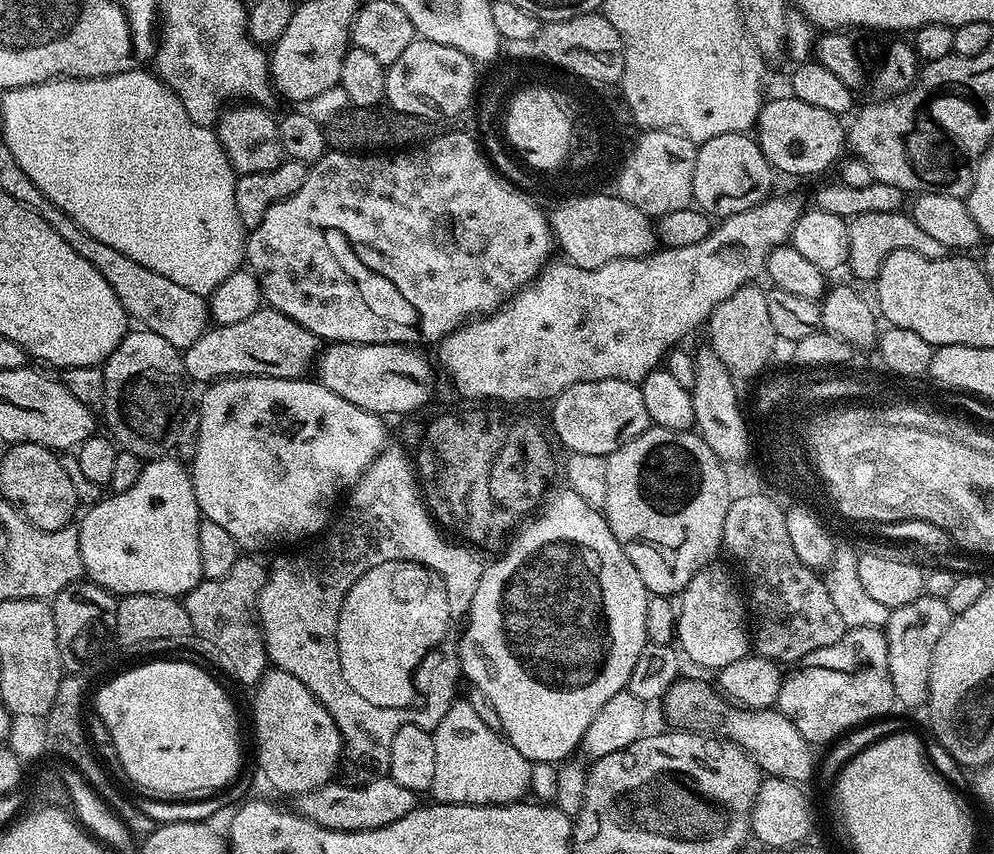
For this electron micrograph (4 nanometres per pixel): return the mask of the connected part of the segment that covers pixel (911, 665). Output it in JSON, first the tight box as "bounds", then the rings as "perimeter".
{"bounds":[883,594,953,708],"perimeter":[[[927,594],[914,602],[906,602],[906,606],[891,609],[883,633],[888,643],[890,682],[894,686],[896,704],[899,707],[916,708],[919,704],[920,707],[927,705],[932,651],[940,635],[948,629],[953,615],[944,599],[939,600]]]}

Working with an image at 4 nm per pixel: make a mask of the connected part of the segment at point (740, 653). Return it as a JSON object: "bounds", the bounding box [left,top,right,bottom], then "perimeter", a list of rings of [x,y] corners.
{"bounds":[675,566,750,670],"perimeter":[[[709,566],[703,568],[698,574],[694,574],[694,578],[690,578],[690,582],[684,587],[683,592],[679,593],[675,634],[679,651],[685,657],[688,655],[700,668],[713,668],[713,670],[730,666],[730,662],[738,662],[750,652],[750,628],[749,625],[748,628],[744,625],[744,616],[746,620],[745,601],[738,588],[738,593],[736,593],[731,578],[722,569],[716,567]]]}

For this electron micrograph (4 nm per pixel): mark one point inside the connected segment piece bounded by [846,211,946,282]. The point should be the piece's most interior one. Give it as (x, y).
(873, 237)

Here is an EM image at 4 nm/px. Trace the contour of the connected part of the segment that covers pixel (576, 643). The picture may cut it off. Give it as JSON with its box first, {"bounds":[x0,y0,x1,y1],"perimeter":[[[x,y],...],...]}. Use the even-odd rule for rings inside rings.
{"bounds":[458,496,649,765],"perimeter":[[[564,496],[564,500],[554,502],[552,512],[548,512],[548,516],[540,520],[540,524],[532,524],[532,528],[528,528],[528,532],[524,532],[524,536],[516,540],[516,548],[508,551],[505,560],[481,571],[478,590],[474,590],[474,602],[466,617],[468,629],[460,640],[460,648],[458,647],[459,671],[464,676],[468,675],[472,688],[482,690],[482,694],[490,698],[490,706],[498,710],[503,735],[516,747],[518,754],[537,765],[555,765],[557,762],[567,761],[579,749],[580,741],[586,734],[586,726],[594,722],[594,714],[598,714],[598,710],[602,710],[602,706],[606,706],[606,702],[610,702],[614,694],[623,692],[628,687],[634,662],[638,662],[638,654],[642,654],[645,644],[648,643],[646,602],[649,595],[648,587],[644,585],[642,578],[638,578],[638,570],[634,570],[618,538],[614,538],[603,511],[597,510],[584,500],[576,500],[576,496]]]}

